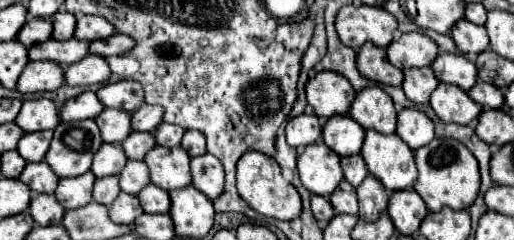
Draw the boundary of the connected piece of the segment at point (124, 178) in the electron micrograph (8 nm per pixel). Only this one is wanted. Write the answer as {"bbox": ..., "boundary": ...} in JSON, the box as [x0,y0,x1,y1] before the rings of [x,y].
{"bbox":[119,161,149,195],"boundary":[[[127,161],[119,173],[119,187],[129,195],[137,195],[145,185],[149,185],[149,169],[143,161]]]}

